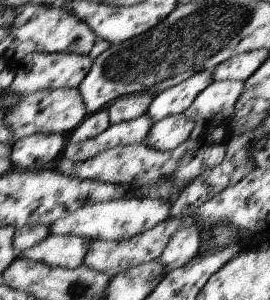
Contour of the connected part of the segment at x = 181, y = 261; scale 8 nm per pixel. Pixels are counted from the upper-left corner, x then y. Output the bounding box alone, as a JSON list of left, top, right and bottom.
[159,227,199,271]

